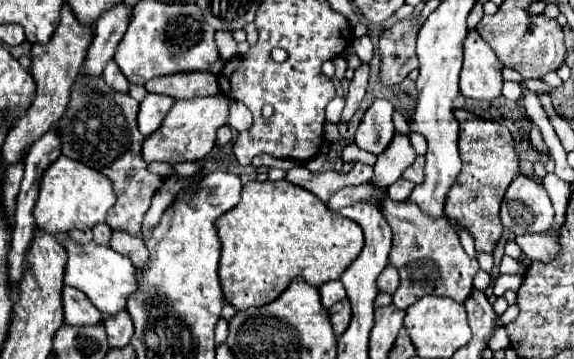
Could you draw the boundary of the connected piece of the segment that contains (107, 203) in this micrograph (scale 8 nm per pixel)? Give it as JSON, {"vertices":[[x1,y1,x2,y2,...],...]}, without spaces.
{"vertices":[[59,156,59,160,45,170,45,176,41,176,39,198,33,208,33,216,37,228,41,228,47,234,61,236,75,228,85,230,93,228,99,222,105,222,105,214,113,204,115,204,113,184,109,184,109,180,101,172,77,160,69,160,67,156]]}

